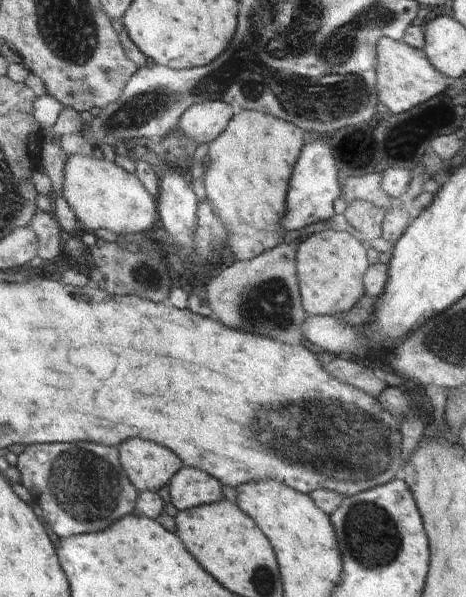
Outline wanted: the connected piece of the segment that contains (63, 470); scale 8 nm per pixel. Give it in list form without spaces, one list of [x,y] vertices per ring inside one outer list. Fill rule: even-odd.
[[[93,442],[33,444],[19,454],[17,468],[21,484],[41,506],[47,524],[59,538],[105,530],[137,506],[139,492],[131,484],[113,446]]]

